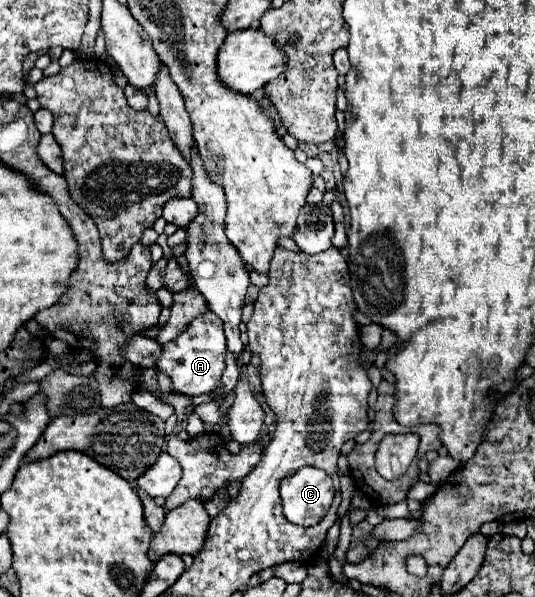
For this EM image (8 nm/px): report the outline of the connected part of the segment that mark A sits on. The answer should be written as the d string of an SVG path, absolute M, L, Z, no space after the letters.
M211 310L203 316L197 316L189 328L179 334L175 340L163 344L163 354L157 360L157 370L163 370L171 376L173 388L187 396L197 396L203 392L211 392L221 384L221 374L225 370L223 354L227 352L223 322Z

